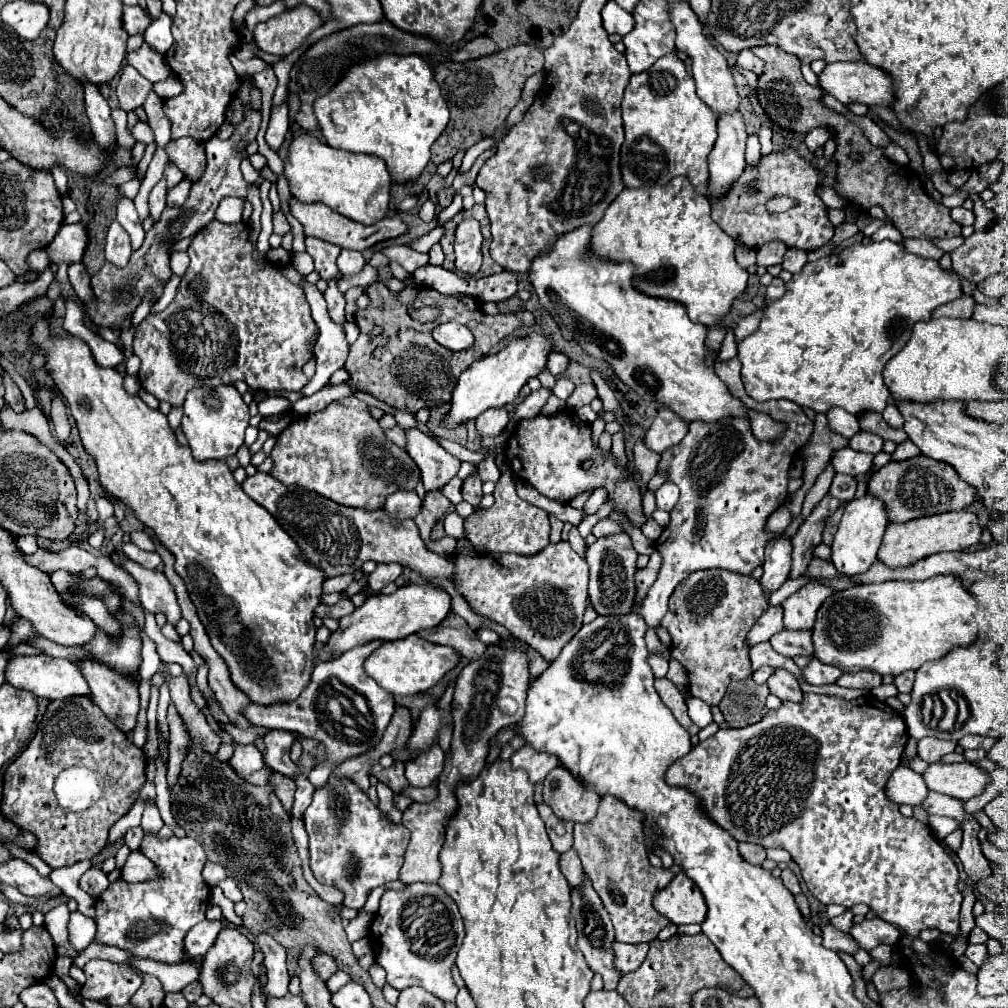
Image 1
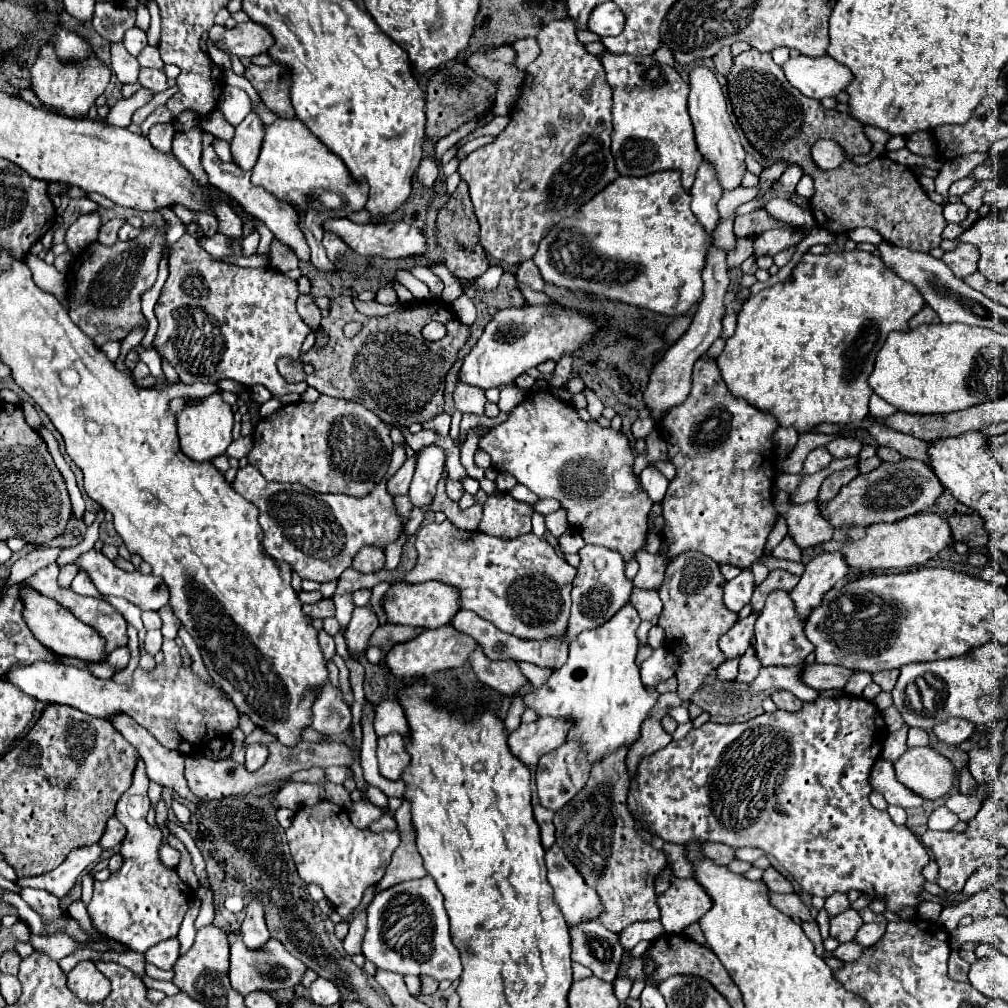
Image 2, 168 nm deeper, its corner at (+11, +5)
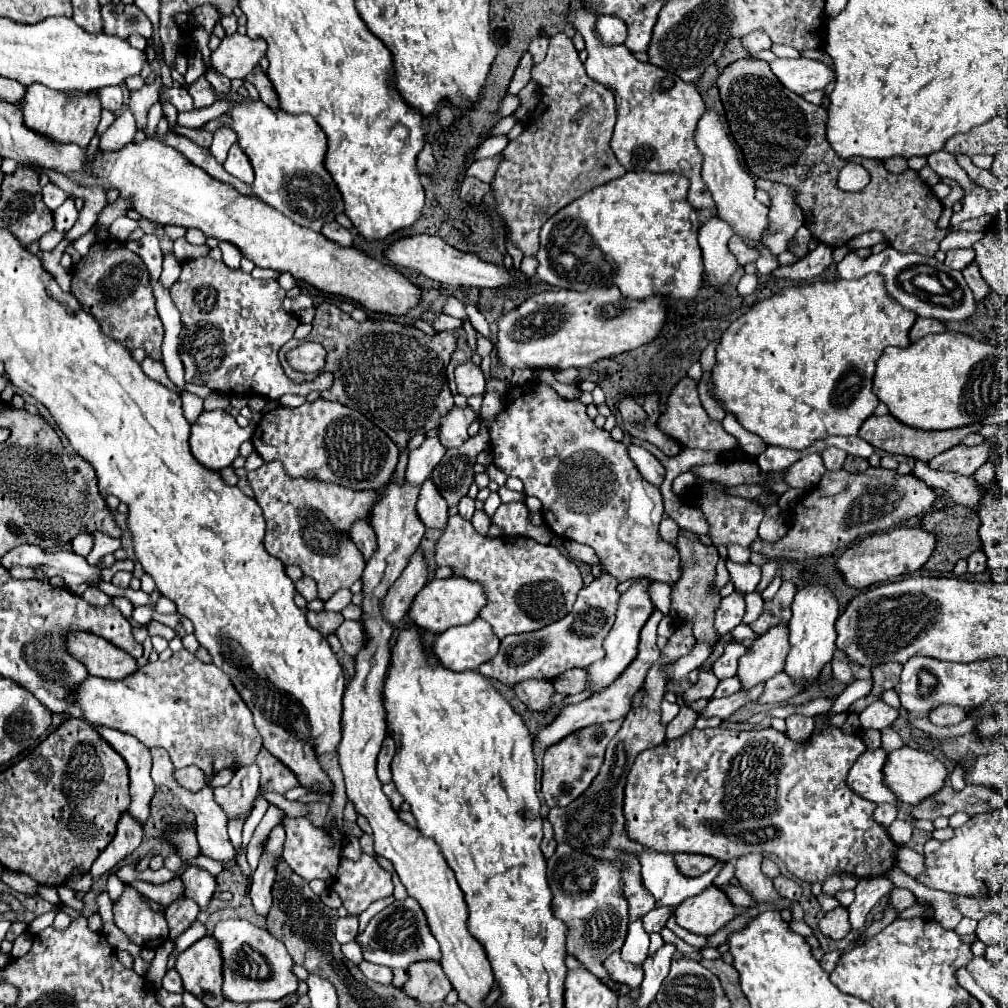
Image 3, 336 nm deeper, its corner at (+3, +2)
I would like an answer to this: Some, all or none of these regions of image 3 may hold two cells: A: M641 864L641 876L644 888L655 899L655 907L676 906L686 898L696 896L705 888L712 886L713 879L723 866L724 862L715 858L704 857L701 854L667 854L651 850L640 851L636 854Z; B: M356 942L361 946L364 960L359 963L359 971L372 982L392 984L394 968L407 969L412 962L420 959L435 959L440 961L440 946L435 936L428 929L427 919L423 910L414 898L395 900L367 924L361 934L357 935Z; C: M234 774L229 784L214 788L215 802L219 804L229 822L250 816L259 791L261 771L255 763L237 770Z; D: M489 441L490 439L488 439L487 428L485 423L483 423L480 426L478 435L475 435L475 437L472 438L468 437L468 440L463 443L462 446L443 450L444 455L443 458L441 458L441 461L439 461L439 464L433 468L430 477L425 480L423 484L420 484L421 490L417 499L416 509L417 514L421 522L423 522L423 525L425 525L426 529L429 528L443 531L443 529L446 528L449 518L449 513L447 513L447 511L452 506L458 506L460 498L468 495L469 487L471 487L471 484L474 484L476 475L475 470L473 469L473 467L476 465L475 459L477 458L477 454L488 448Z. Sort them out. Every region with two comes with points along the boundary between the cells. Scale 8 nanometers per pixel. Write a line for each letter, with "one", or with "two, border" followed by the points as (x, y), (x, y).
A: two, border (673, 855), (674, 865), (684, 875), (691, 877), (699, 875), (717, 863)
B: two, border (364, 960), (387, 965), (391, 969)
C: one
D: two, border (430, 478), (439, 493), (449, 507)

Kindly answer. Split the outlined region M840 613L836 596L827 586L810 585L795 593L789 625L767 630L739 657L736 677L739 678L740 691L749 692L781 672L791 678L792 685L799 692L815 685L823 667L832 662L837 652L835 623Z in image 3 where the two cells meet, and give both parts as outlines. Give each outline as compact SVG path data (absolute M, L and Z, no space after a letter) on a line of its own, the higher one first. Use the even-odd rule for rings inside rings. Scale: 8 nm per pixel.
M810 585L802 588L794 596L792 617L788 625L788 650L784 659L784 674L791 678L798 691L815 685L820 672L828 662L832 662L836 649L837 632L835 623L841 611L836 596L827 586Z
M788 626L767 630L739 657L736 677L740 691L749 692L772 675L783 672L788 650Z

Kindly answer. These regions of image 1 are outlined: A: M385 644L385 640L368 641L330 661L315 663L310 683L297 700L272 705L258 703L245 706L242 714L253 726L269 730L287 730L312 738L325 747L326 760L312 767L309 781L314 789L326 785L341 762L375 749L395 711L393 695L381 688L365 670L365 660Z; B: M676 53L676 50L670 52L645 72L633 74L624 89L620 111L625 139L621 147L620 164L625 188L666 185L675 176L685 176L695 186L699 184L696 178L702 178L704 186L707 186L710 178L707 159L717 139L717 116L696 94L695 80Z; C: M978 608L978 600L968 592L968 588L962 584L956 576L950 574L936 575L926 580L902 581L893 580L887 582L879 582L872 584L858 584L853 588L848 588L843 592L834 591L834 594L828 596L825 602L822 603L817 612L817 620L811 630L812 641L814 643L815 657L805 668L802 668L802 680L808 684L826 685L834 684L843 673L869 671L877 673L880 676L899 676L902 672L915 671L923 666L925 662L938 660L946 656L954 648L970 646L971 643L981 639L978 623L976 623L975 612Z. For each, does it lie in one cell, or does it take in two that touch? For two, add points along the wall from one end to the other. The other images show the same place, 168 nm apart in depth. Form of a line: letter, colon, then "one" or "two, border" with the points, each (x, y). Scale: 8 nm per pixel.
A: one
B: one
C: two, border (815, 657), (824, 663), (837, 666), (843, 672)

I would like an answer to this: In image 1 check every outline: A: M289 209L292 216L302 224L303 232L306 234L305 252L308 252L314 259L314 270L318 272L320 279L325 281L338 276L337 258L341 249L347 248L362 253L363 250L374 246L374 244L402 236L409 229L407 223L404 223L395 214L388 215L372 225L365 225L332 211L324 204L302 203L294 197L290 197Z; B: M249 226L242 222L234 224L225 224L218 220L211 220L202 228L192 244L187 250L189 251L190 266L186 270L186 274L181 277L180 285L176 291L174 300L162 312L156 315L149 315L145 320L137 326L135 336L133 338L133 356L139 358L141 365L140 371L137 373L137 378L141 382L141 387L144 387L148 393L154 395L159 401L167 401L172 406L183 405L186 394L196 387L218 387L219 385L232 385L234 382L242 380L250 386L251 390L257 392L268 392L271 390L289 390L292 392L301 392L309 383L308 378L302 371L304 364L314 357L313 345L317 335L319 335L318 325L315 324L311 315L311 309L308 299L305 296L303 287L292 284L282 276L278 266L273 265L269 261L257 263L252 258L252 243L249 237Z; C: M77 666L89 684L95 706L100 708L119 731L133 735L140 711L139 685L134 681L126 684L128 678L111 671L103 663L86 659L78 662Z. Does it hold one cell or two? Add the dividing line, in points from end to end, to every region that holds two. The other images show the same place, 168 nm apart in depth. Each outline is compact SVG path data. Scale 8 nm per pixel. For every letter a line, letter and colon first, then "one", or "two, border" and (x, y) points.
A: two, border (306, 235), (320, 237), (341, 248)
B: one
C: one

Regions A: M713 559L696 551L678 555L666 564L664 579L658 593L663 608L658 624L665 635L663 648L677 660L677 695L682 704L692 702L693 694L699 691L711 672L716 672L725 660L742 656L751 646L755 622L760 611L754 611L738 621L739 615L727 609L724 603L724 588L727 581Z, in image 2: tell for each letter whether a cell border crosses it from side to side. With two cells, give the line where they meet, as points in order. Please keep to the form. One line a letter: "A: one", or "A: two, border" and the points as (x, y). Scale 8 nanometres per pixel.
A: two, border (737, 620), (718, 639), (718, 646), (726, 659)

